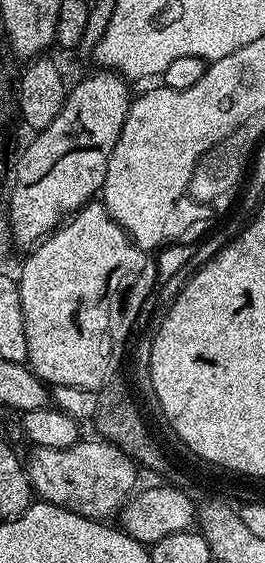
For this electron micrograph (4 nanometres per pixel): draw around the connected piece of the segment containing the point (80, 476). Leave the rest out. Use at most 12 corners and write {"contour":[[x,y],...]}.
{"contour":[[81,439],[33,448],[39,500],[108,519],[138,469],[115,445]]}

